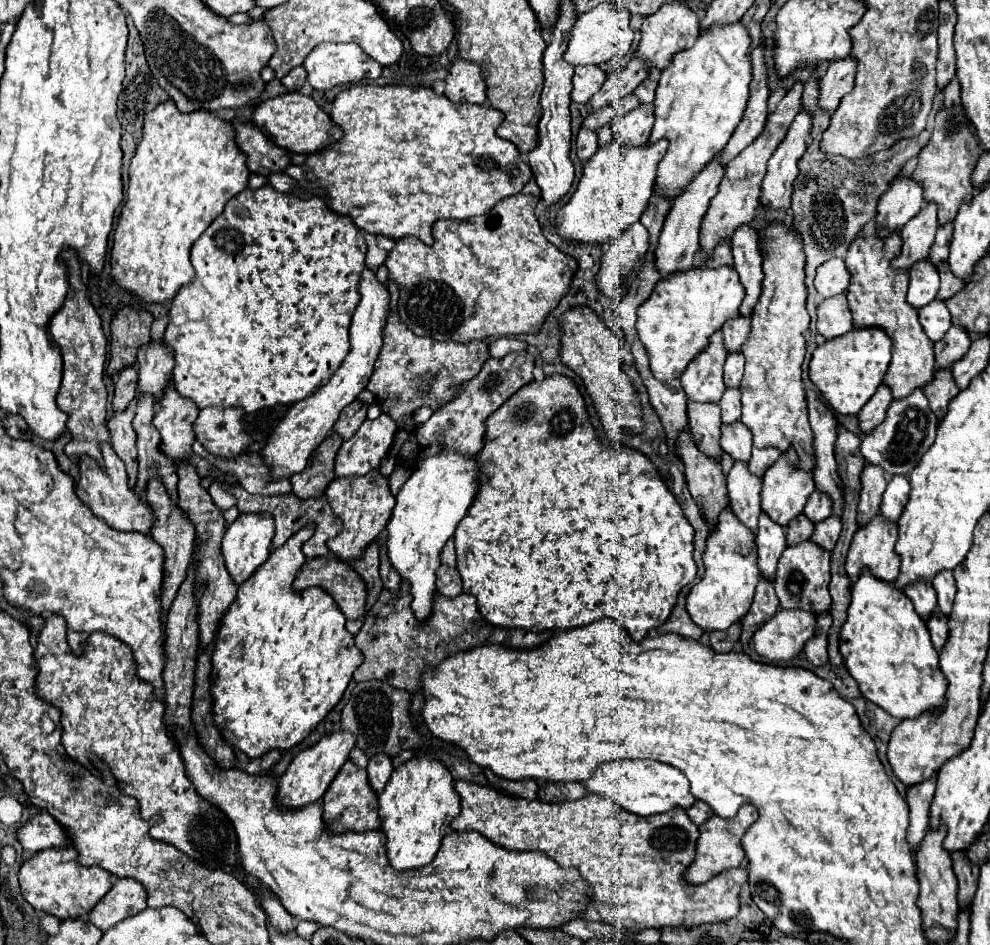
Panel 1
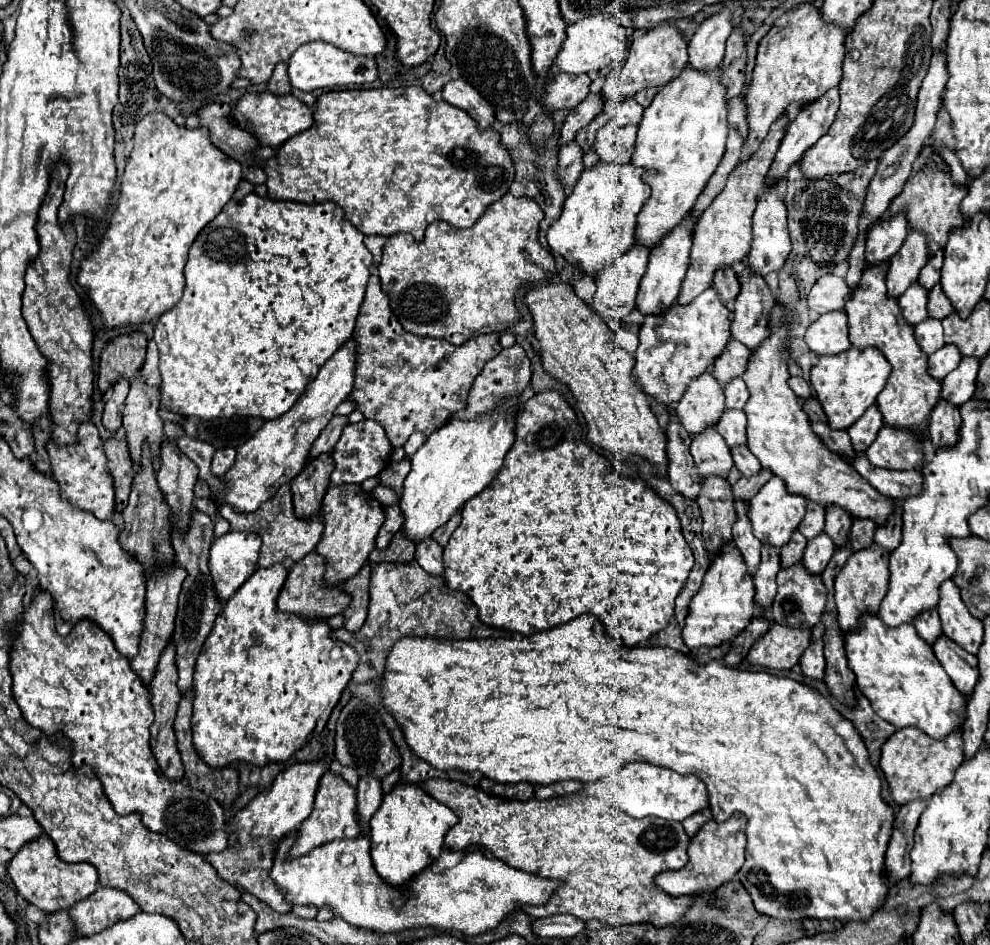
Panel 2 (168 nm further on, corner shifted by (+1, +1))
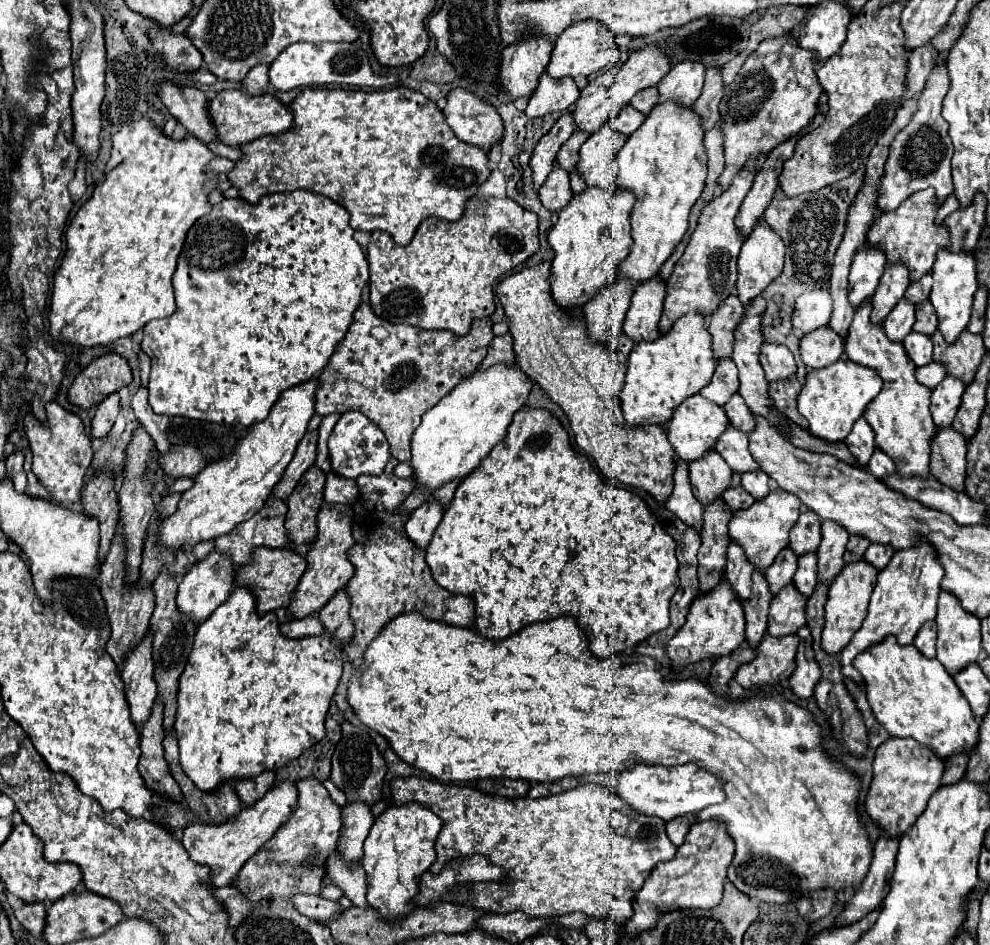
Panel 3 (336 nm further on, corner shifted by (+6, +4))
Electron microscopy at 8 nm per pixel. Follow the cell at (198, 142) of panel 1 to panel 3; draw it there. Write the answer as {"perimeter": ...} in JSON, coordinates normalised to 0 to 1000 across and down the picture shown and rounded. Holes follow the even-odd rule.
{"perimeter":[[[145,125],[145,127],[137,127],[137,129],[131,129],[127,131],[121,140],[117,140],[113,144],[113,158],[112,162],[118,162],[118,164],[125,164],[125,169],[107,184],[105,193],[101,197],[97,197],[93,210],[83,216],[83,220],[77,224],[75,233],[73,233],[73,239],[69,239],[67,243],[67,269],[63,273],[63,279],[55,292],[55,311],[53,311],[53,326],[51,326],[51,353],[55,360],[65,360],[65,362],[73,362],[73,364],[79,364],[79,366],[99,366],[99,364],[109,364],[109,362],[115,362],[119,358],[125,358],[125,356],[131,356],[135,353],[137,349],[141,349],[147,341],[156,339],[156,337],[168,337],[176,330],[176,305],[174,305],[174,290],[178,286],[178,275],[180,275],[180,269],[186,260],[186,254],[188,254],[188,248],[190,243],[194,241],[194,237],[210,226],[214,222],[214,216],[210,214],[210,205],[214,201],[218,201],[220,197],[220,184],[218,182],[206,182],[208,174],[214,171],[214,167],[218,167],[218,163],[206,152],[202,150],[200,146],[192,144],[192,146],[186,146],[186,148],[174,148],[170,146],[164,135],[160,135],[154,127]]]}

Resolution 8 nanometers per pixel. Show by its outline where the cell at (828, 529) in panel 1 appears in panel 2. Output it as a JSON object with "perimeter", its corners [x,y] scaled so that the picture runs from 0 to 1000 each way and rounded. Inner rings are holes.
{"perimeter":[[[829,564],[829,566],[825,566],[825,570],[819,570],[815,575],[815,581],[811,587],[811,600],[819,608],[827,608],[835,600],[835,596],[839,594],[841,585],[843,585],[841,572],[833,564]]]}

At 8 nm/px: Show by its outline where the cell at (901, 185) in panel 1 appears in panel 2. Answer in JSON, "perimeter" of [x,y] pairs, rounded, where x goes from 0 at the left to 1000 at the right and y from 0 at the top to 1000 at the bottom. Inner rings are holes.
{"perimeter":[[[900,228],[890,232],[878,242],[874,276],[876,283],[896,278],[912,259],[916,251],[916,232],[914,228]]]}

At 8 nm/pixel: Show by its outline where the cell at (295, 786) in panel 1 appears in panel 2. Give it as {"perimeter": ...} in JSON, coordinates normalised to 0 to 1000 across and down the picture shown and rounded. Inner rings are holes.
{"perimeter":[[[330,805],[320,807],[296,807],[288,816],[280,820],[272,837],[262,839],[258,846],[249,850],[243,858],[239,858],[235,865],[229,867],[229,881],[239,884],[239,892],[227,896],[221,903],[209,903],[207,911],[211,911],[223,930],[233,934],[243,945],[254,945],[262,953],[268,953],[274,962],[280,966],[294,964],[296,956],[288,951],[288,943],[280,939],[280,934],[274,930],[272,920],[276,917],[278,898],[280,894],[292,884],[298,881],[308,865],[312,865],[316,856],[316,846],[320,837],[320,829],[324,820],[330,816]]]}

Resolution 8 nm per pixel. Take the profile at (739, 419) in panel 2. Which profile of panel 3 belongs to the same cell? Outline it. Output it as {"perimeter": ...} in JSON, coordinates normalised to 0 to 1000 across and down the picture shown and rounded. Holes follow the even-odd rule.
{"perimeter":[[[735,449],[733,455],[729,457],[727,466],[723,468],[723,476],[745,502],[766,495],[766,491],[756,478],[756,461],[752,461],[752,457],[747,457],[745,453],[739,453],[739,449]]]}

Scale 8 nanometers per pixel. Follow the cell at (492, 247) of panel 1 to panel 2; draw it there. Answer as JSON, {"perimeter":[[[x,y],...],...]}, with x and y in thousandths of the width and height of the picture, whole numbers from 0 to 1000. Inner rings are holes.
{"perimeter":[[[508,206],[496,215],[482,236],[474,242],[462,242],[449,234],[435,236],[429,253],[421,257],[413,247],[399,247],[391,251],[387,274],[383,278],[385,306],[393,312],[393,323],[409,350],[452,359],[458,365],[468,365],[482,352],[508,352],[524,340],[520,325],[520,310],[528,299],[544,299],[563,289],[561,274],[542,253],[544,236],[551,230],[546,219],[534,208]]]}

